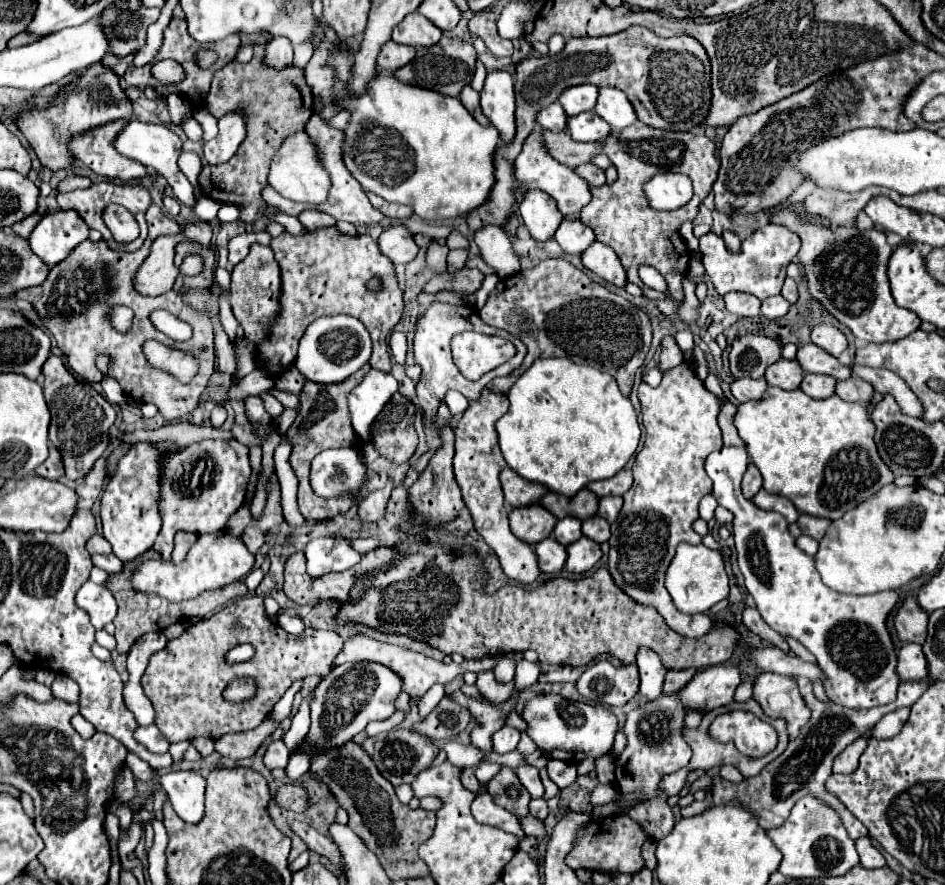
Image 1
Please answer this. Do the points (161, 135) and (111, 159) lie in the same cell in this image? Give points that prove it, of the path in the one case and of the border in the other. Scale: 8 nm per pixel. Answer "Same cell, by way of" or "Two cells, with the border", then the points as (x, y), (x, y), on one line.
Two cells, with the border (128, 120), (128, 124), (123, 126), (122, 131), (112, 141), (112, 145), (120, 155), (138, 161), (138, 163), (145, 165), (151, 172)

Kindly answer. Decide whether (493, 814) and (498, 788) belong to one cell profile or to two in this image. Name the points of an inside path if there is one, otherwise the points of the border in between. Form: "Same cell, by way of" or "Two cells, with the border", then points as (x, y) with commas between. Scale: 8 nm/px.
Two cells, with the border (487, 794), (490, 794), (500, 807), (507, 809), (511, 814), (519, 818)

